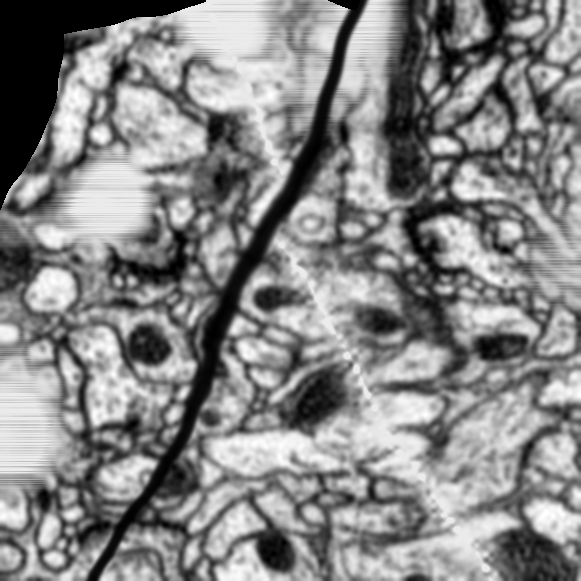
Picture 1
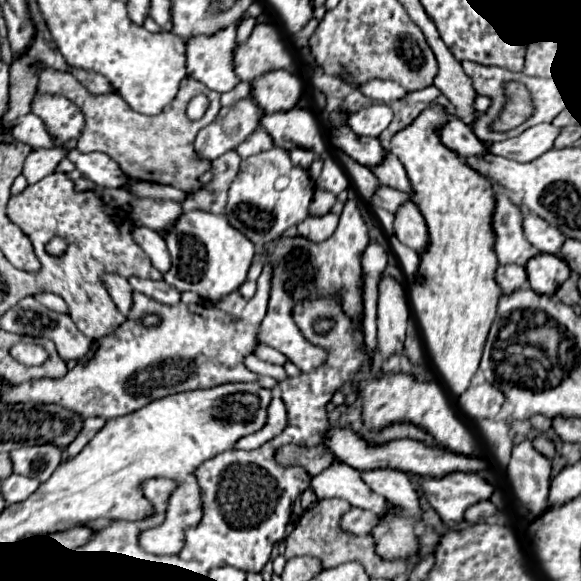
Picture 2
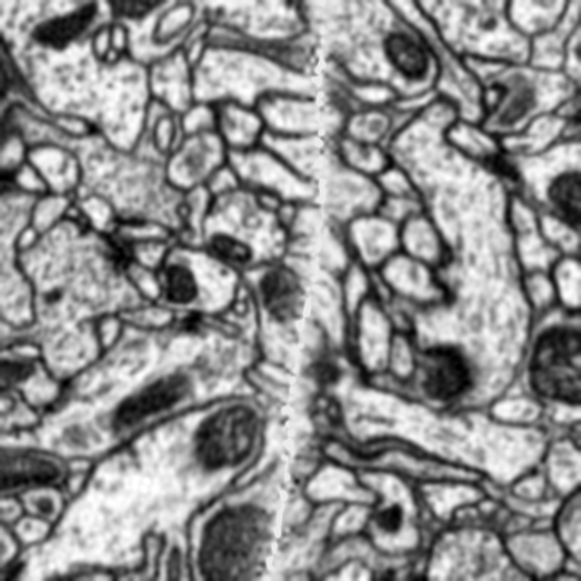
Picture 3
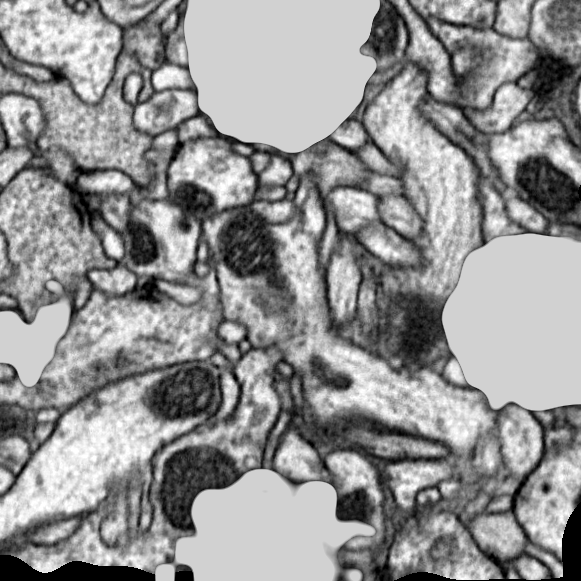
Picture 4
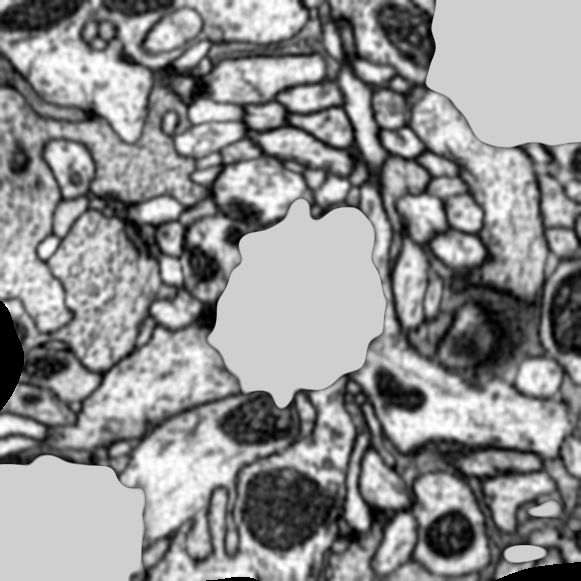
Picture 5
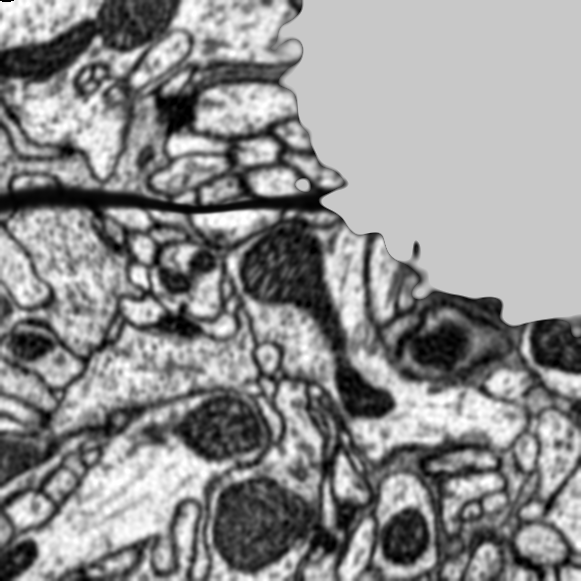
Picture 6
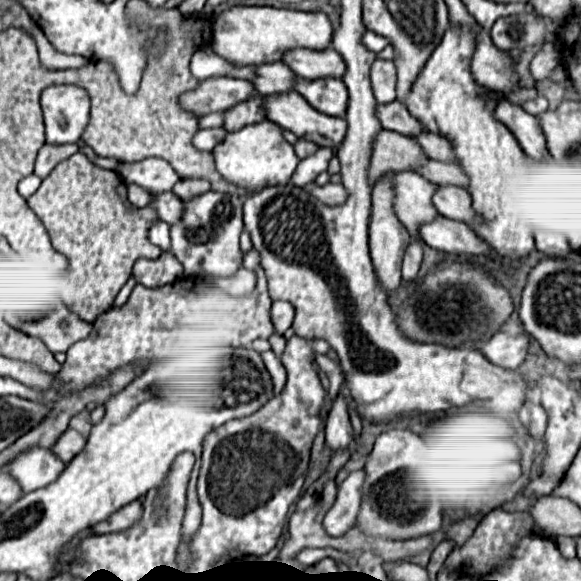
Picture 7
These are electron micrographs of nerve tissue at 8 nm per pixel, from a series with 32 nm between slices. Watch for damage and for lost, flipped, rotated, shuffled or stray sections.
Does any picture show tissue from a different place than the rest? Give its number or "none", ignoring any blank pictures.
1

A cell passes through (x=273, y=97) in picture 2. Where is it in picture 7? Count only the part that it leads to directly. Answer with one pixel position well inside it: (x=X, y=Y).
(x=275, y=80)

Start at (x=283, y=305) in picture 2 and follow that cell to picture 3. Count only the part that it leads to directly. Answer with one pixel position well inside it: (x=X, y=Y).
(x=463, y=438)

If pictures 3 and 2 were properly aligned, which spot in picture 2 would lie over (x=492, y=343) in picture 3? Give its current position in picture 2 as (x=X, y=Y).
(x=462, y=327)

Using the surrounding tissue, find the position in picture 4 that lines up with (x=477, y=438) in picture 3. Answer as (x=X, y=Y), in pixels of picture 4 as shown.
(x=435, y=403)

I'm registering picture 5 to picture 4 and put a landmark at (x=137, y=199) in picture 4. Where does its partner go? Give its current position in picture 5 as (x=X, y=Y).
(x=185, y=219)

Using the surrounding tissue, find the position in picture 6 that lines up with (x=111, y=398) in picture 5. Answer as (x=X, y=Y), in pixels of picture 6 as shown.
(x=90, y=387)

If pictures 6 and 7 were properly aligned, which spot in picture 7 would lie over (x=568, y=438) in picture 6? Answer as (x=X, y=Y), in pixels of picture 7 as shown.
(x=574, y=408)

